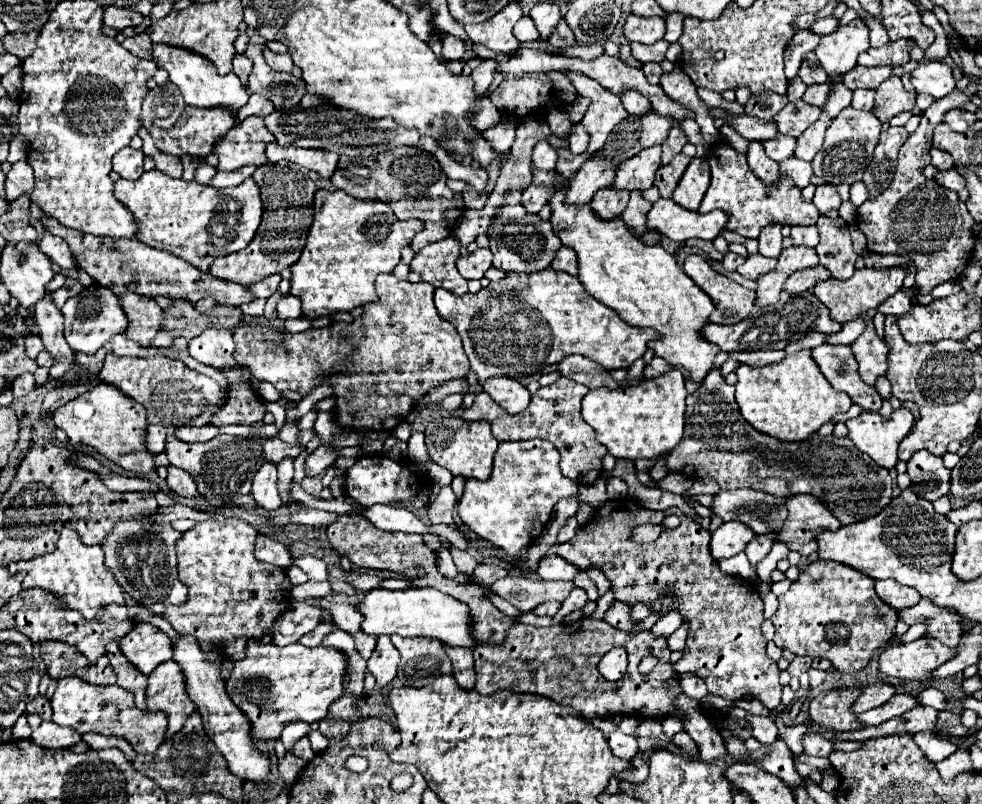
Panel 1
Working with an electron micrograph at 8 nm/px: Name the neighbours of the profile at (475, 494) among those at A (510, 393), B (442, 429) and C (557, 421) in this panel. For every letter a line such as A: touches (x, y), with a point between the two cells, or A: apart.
A: apart
B: touches (491, 468)
C: touches (557, 451)

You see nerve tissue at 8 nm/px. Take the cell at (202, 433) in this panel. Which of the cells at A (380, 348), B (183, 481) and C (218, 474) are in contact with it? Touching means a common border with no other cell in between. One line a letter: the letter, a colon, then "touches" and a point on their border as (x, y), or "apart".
A: apart
B: apart
C: touches (193, 441)

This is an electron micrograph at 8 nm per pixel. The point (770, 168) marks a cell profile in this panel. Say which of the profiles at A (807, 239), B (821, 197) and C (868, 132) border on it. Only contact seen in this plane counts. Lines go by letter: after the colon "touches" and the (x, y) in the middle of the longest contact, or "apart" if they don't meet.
A: apart
B: apart
C: apart

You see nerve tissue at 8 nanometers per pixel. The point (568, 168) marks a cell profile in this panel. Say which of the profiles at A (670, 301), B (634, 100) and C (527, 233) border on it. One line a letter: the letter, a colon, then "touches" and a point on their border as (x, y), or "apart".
A: touches (561, 174)
B: apart
C: apart

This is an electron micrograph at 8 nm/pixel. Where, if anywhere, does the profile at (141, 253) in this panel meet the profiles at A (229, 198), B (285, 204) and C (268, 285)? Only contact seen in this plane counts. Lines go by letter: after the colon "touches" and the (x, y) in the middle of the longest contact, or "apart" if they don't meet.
A: touches (172, 254)
B: touches (226, 279)
C: touches (249, 292)

